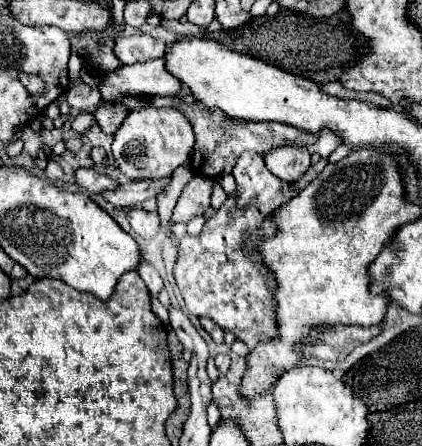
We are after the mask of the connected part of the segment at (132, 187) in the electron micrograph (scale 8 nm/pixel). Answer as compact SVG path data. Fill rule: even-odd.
M156 179L156 181L130 181L120 185L114 191L104 191L102 197L110 201L114 207L136 207L150 197L158 197L158 193L170 185L170 179Z

